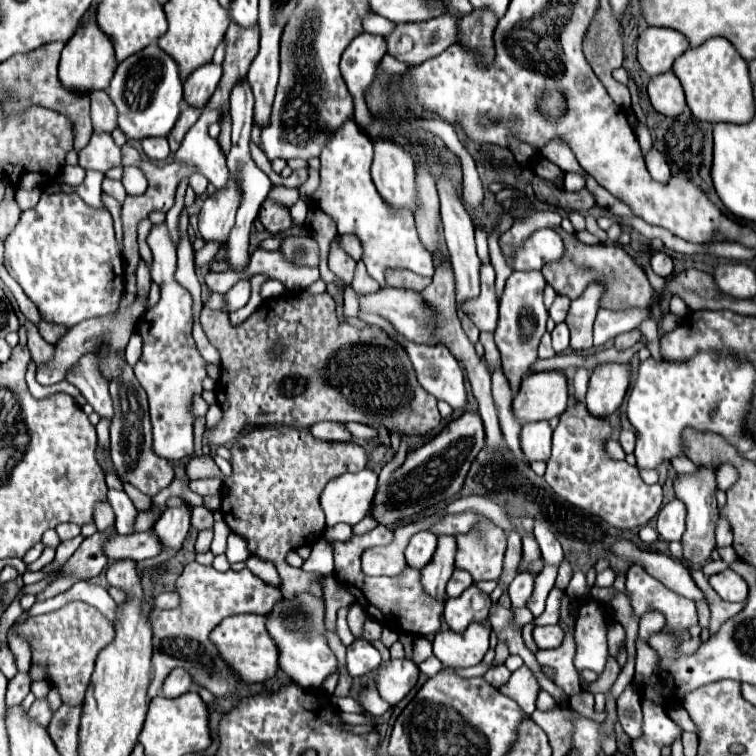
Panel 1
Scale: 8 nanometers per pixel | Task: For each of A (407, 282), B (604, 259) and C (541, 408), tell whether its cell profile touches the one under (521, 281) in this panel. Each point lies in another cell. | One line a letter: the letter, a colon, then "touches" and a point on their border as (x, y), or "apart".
A: apart
B: touches (543, 276)
C: touches (520, 385)

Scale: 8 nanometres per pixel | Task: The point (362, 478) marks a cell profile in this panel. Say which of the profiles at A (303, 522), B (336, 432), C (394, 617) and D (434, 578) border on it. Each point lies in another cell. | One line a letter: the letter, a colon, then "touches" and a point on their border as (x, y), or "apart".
A: touches (328, 483)
B: apart
C: touches (340, 522)
D: apart

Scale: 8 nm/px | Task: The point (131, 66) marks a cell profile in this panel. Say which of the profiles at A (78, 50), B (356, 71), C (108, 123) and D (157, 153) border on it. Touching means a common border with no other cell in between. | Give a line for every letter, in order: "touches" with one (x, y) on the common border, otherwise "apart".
A: touches (113, 75)
B: apart
C: touches (114, 106)
D: touches (153, 136)

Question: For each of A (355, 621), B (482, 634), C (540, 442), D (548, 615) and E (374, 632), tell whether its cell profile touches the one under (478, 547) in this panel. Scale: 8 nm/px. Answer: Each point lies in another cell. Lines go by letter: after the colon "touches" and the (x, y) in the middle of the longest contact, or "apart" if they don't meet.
A: apart
B: apart
C: apart
D: apart
E: apart

